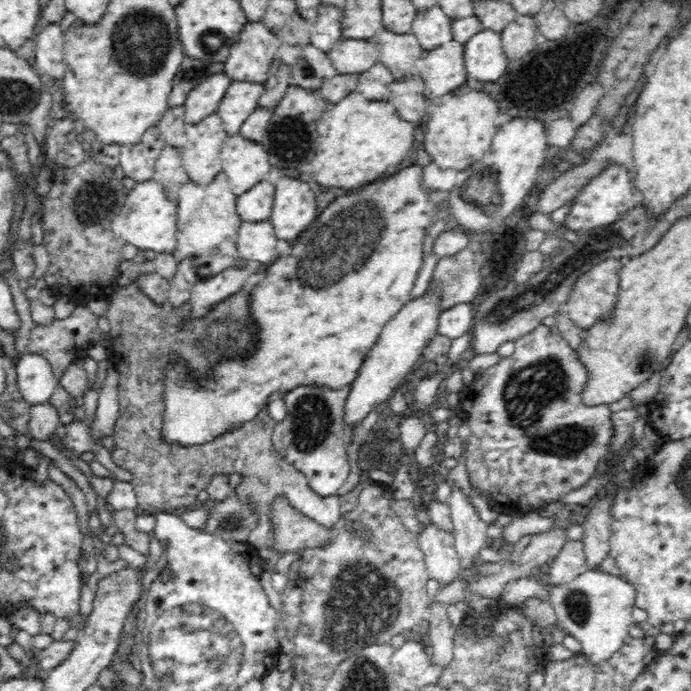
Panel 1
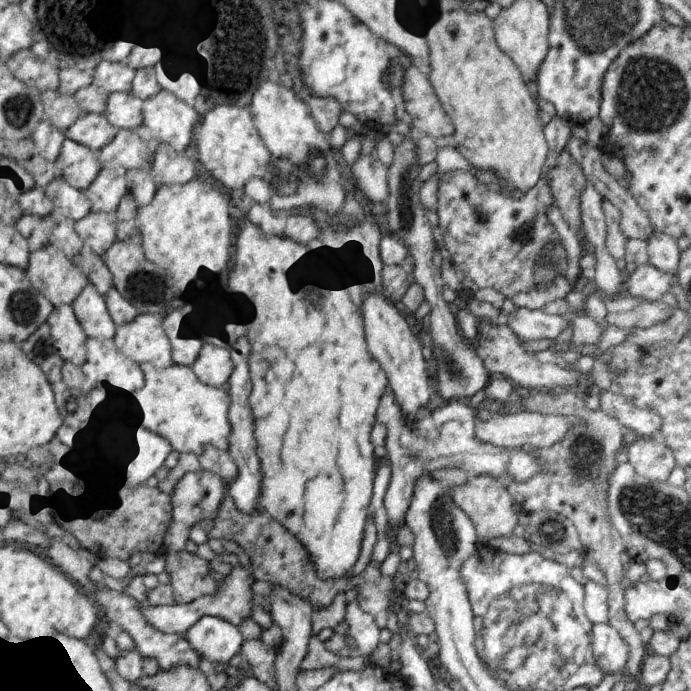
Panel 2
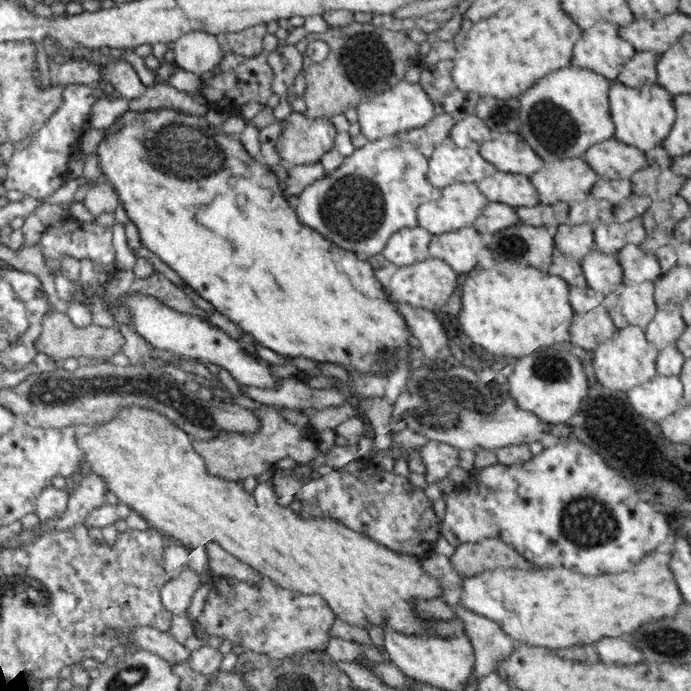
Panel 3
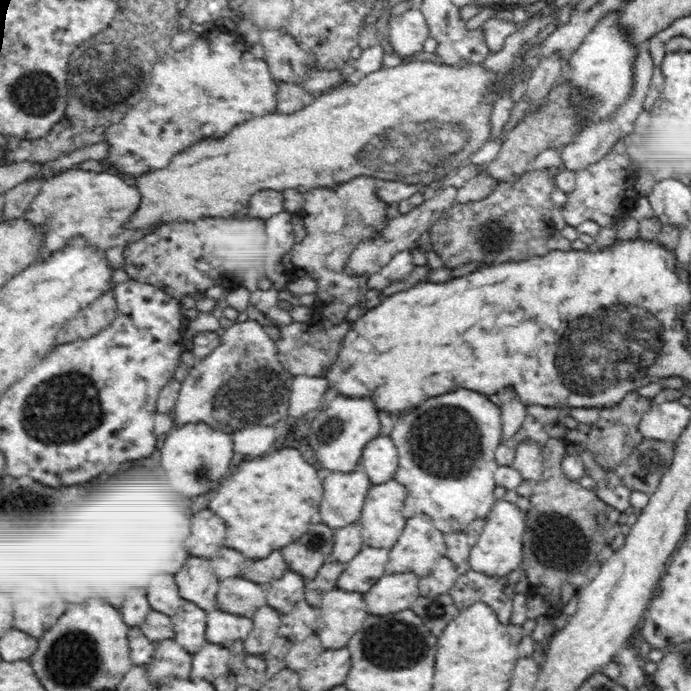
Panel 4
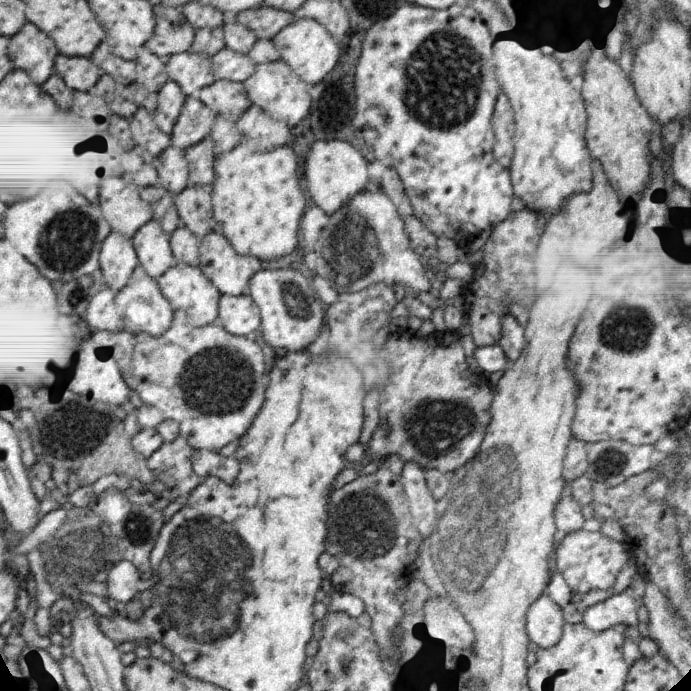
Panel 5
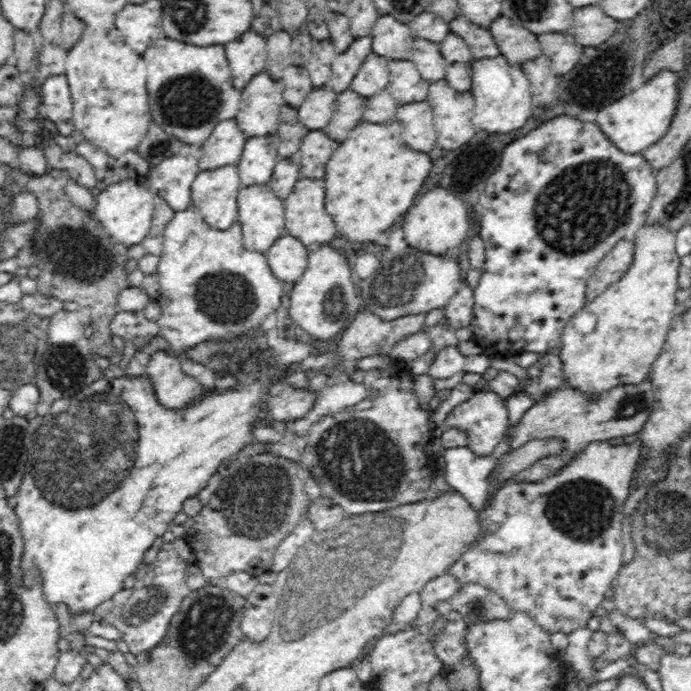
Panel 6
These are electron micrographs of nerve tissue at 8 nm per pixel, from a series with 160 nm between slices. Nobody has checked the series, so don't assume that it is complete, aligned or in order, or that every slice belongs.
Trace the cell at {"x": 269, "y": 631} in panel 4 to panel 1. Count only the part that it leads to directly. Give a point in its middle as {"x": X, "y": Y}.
{"x": 325, "y": 33}

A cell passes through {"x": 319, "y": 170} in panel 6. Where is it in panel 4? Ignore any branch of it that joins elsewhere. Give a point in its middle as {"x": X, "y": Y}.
{"x": 305, "y": 556}

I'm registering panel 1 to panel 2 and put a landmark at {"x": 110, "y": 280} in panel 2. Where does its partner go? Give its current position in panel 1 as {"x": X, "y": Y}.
{"x": 278, "y": 110}

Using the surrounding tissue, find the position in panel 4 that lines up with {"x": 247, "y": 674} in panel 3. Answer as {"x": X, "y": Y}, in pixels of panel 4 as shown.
{"x": 153, "y": 54}

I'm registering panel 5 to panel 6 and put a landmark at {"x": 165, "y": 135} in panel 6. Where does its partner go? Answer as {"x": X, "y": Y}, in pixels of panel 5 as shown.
{"x": 74, "y": 291}

